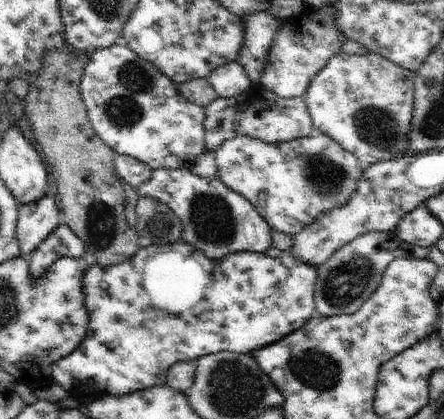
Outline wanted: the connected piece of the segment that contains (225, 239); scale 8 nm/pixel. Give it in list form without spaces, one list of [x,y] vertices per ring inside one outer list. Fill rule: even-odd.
[[[188,168],[153,170],[147,182],[137,190],[140,196],[150,196],[168,204],[181,219],[182,242],[203,251],[217,260],[237,251],[264,252],[272,246],[271,227],[243,195],[232,191],[218,177],[201,177]]]

